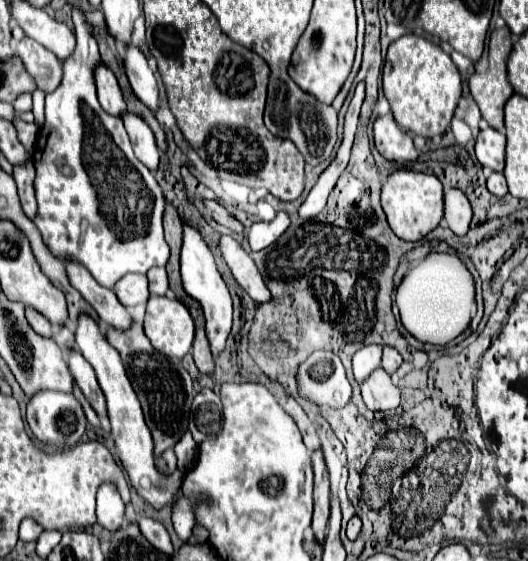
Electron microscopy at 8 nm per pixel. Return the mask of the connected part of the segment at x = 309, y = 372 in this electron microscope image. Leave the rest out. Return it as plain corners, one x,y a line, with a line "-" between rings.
313,352
297,370
299,396
321,408
343,408
351,400
345,368
333,352

